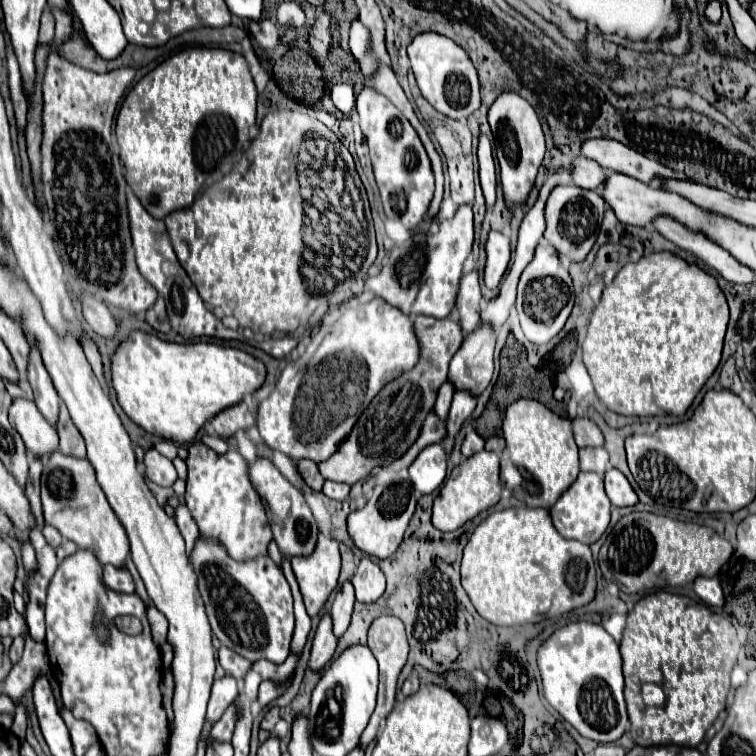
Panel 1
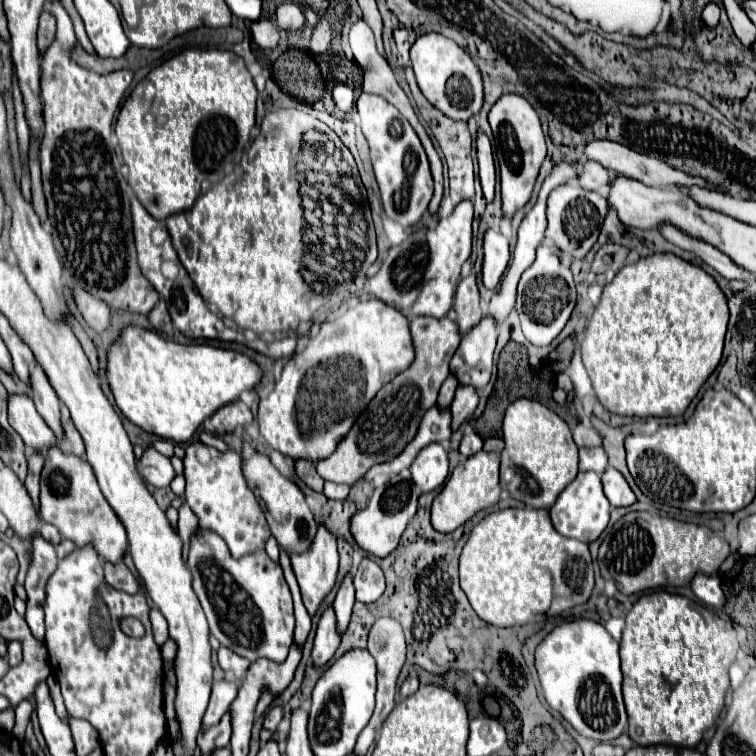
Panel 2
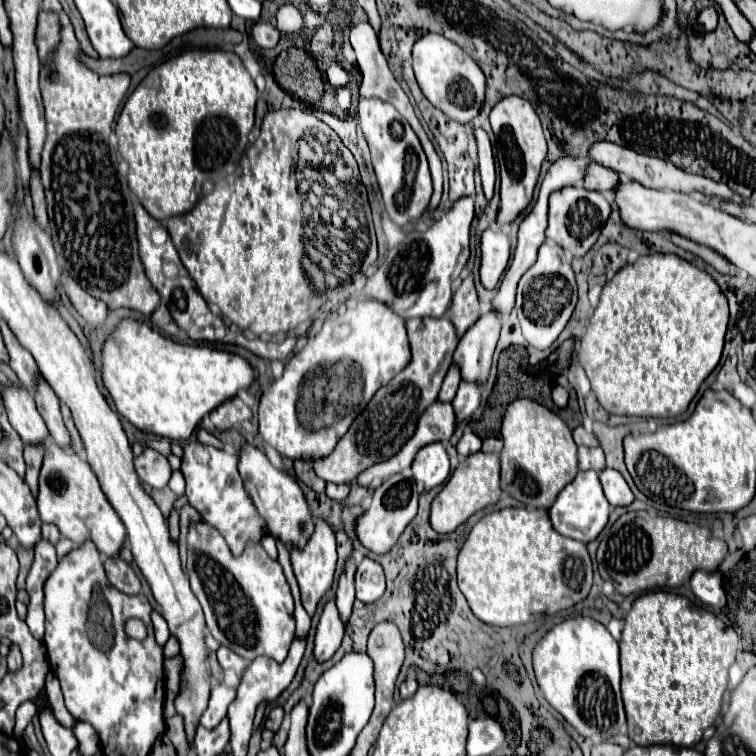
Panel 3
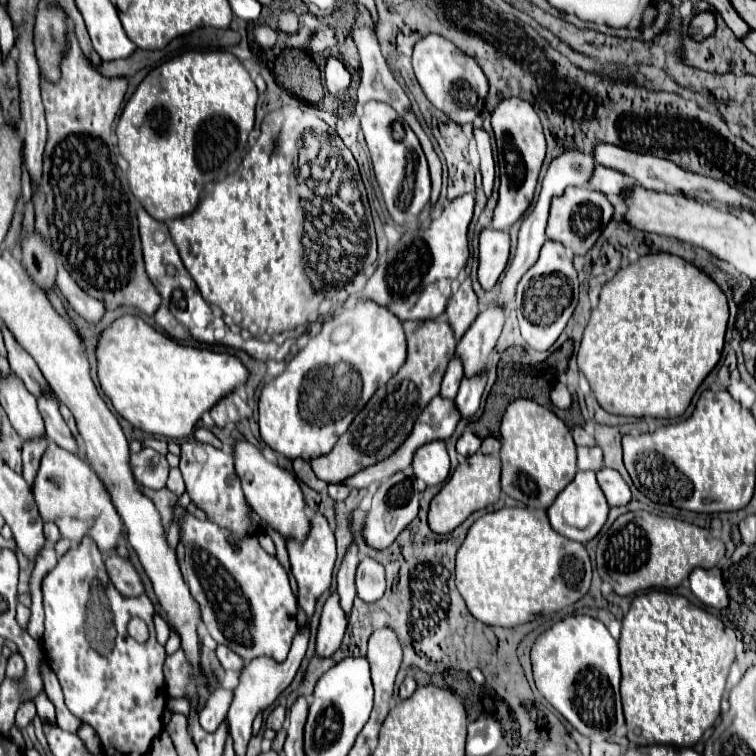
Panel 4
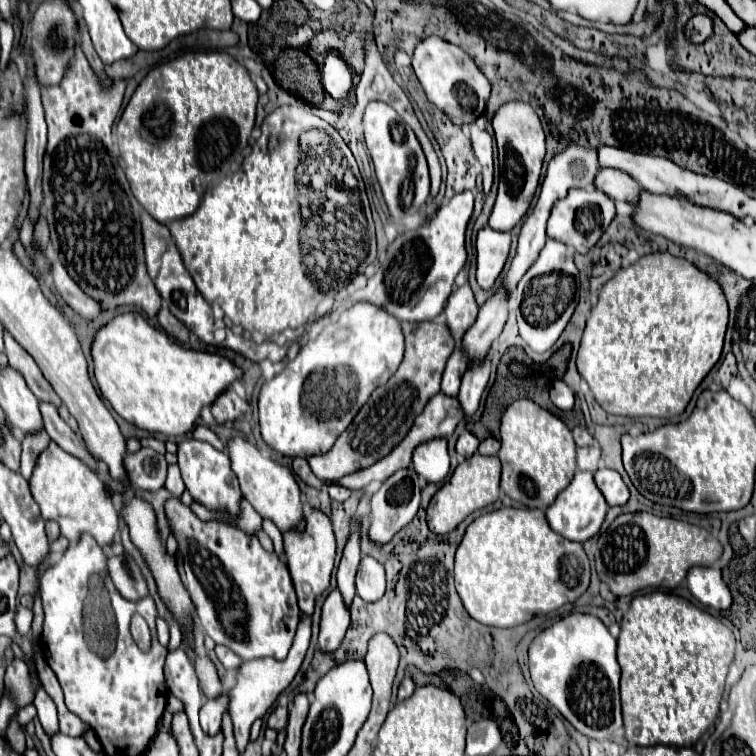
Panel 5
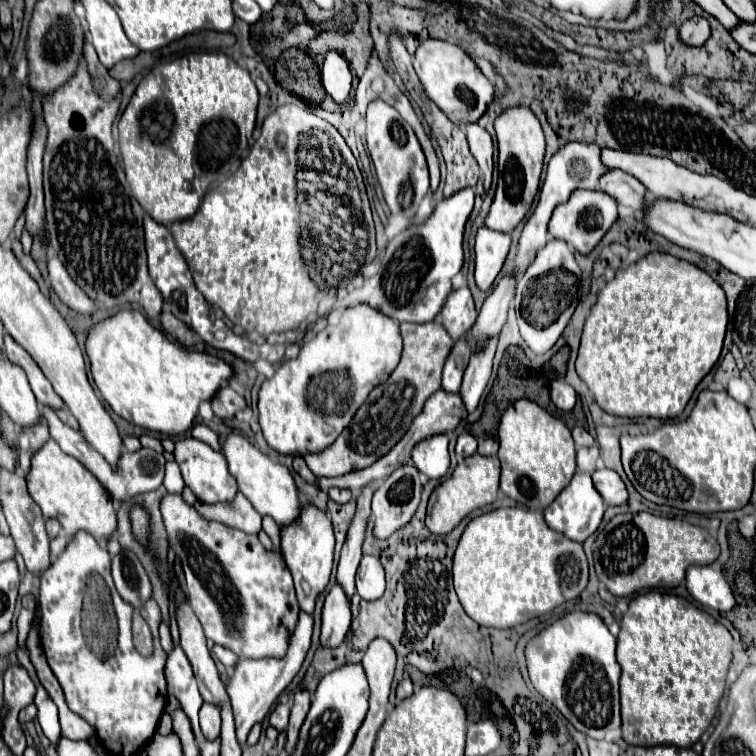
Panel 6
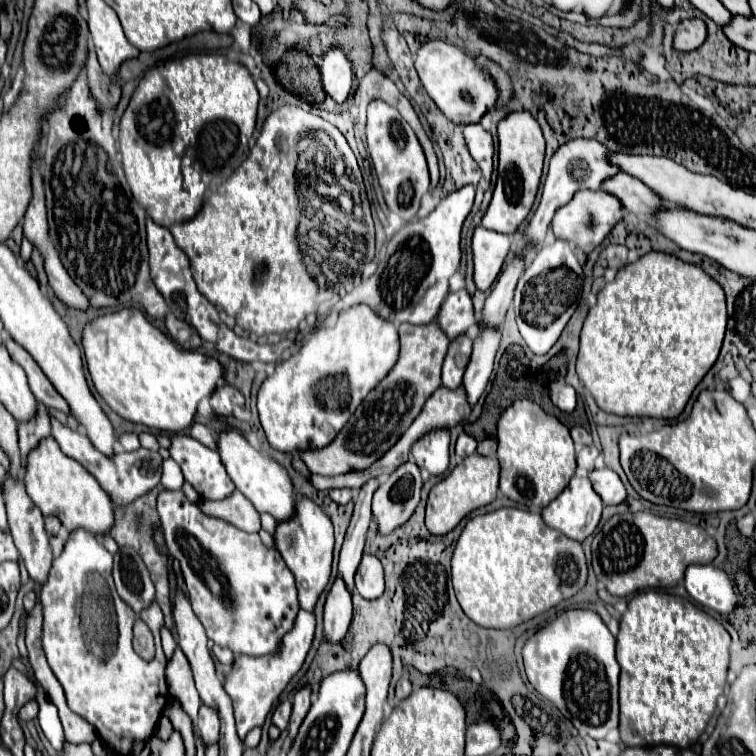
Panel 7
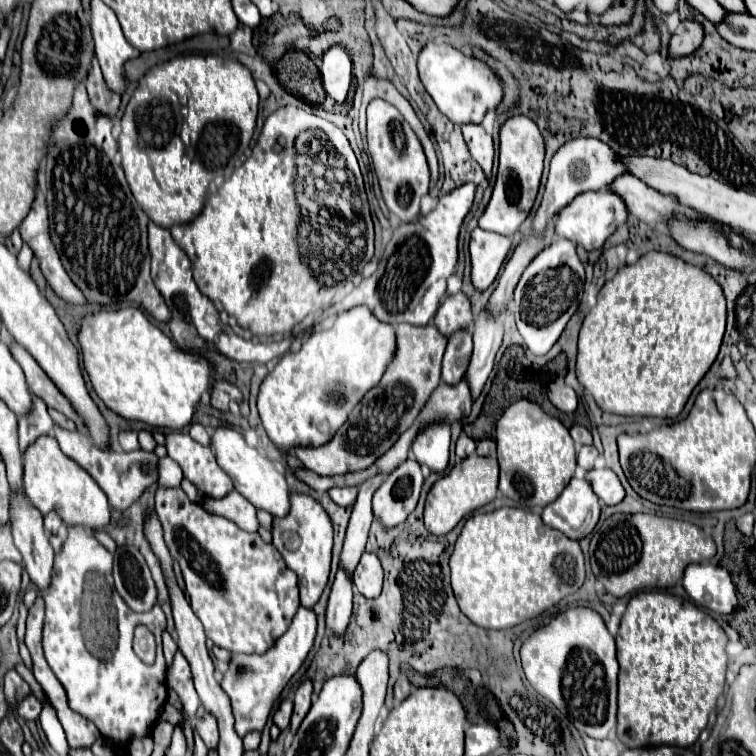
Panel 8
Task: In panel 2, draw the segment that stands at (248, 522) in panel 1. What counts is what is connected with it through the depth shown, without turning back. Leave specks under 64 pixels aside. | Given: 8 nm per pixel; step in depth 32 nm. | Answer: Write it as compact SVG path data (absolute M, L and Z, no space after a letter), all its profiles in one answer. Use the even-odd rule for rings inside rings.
M198 440L186 446L184 458L186 470L186 504L198 516L198 526L202 530L216 532L228 546L234 558L264 550L266 540L272 536L264 512L248 488L242 474L242 456L238 452L218 452Z

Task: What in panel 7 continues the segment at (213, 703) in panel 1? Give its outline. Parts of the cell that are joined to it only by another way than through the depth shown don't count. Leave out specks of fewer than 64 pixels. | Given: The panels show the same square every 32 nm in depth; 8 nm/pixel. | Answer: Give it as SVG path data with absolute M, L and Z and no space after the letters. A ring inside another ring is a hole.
M202 704L202 708L199 709L198 730L200 730L200 736L206 744L214 744L218 742L218 732L220 732L220 718L218 718L218 712L214 708L208 708Z

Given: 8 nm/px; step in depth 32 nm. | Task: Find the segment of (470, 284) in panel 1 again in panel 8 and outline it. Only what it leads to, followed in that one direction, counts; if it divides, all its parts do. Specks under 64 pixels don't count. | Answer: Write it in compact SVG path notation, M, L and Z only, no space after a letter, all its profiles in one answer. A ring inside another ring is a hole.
M464 292L446 296L438 308L438 314L434 316L434 324L446 338L456 334L458 330L470 328L474 324L474 316L468 296Z

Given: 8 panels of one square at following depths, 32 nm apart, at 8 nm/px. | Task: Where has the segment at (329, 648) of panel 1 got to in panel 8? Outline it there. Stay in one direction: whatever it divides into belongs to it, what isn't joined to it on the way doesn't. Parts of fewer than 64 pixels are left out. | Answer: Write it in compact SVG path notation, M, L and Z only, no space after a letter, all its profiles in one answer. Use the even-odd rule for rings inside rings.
M338 570L326 606L326 630L336 638L342 636L346 632L350 616L352 616L352 582L342 570Z

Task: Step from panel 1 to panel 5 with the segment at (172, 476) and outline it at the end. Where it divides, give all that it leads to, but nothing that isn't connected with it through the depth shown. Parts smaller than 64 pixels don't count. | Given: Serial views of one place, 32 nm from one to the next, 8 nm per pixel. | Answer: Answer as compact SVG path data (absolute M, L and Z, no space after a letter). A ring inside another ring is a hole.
M142 448L136 454L126 456L126 470L134 490L160 490L166 482L168 462L152 448Z

